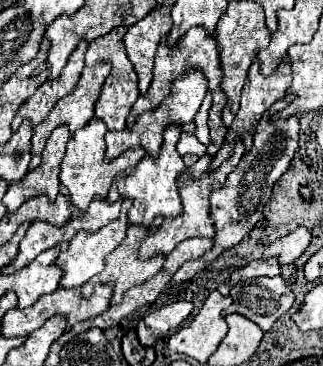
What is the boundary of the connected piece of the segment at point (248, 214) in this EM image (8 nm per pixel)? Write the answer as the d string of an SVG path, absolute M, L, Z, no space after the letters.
M293 116L289 120L261 120L255 134L253 134L253 148L243 154L241 162L237 168L227 176L223 188L213 190L209 196L211 202L211 220L215 226L215 236L213 236L213 248L201 256L195 262L185 262L171 278L173 284L181 284L191 280L197 272L201 272L205 266L209 266L223 250L233 248L239 244L261 220L263 208L271 196L273 184L281 178L281 174L289 168L289 162L297 150L297 140L299 140L299 120Z

